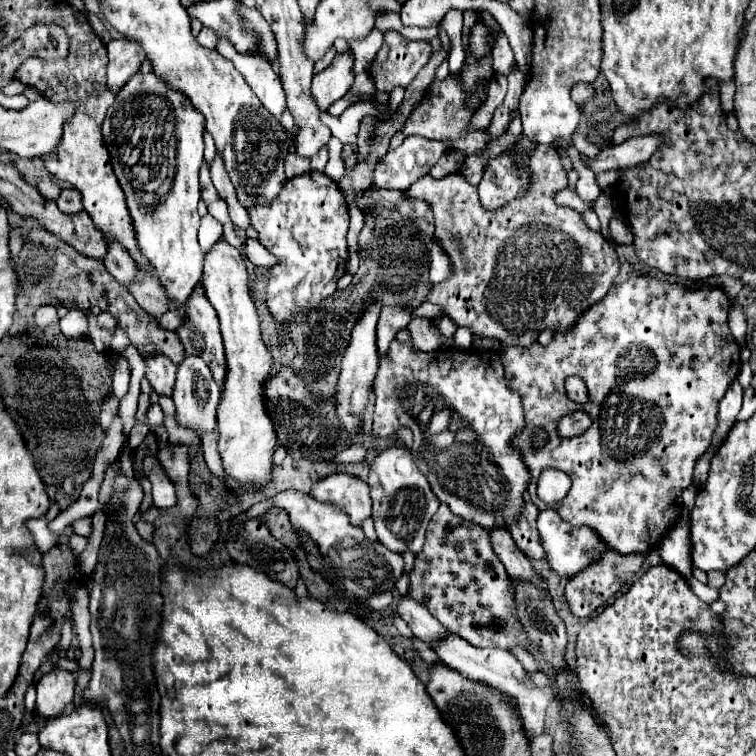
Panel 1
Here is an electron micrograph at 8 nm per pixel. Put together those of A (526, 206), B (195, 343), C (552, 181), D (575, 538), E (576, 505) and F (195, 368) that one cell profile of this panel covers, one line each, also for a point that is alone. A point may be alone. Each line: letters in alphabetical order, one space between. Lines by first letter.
A C
B
D
E
F

